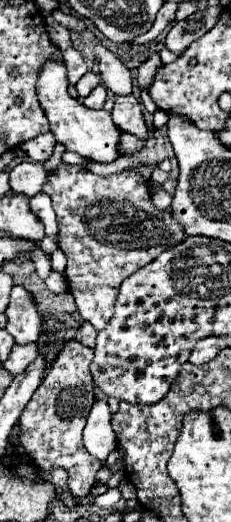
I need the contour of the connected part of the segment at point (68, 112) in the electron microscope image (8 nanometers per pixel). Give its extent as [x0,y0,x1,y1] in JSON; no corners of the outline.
[38,61,124,163]

